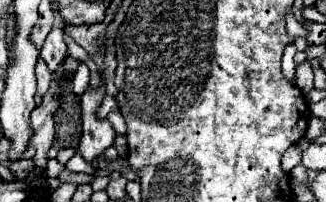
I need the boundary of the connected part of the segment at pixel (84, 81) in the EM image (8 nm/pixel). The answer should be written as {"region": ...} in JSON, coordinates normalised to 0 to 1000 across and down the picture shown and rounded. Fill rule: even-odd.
{"region":[[[248,312],[224,381],[224,460],[242,480],[242,470],[255,470],[255,441],[267,441],[267,431],[273,431],[273,342],[261,312]]]}

